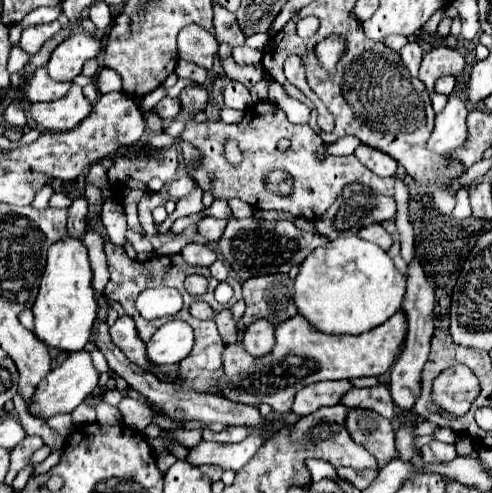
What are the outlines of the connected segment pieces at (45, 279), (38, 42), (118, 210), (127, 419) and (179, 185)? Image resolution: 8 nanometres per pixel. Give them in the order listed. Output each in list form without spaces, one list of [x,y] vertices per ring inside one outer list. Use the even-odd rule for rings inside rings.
[[[65,236],[55,242],[47,252],[47,266],[41,276],[37,300],[31,308],[35,316],[35,336],[45,344],[65,350],[79,352],[89,342],[93,322],[97,318],[97,298],[91,286],[93,270],[87,246],[75,236]]]
[[[55,20],[55,22],[49,22],[49,24],[41,24],[41,26],[31,26],[31,28],[25,28],[23,34],[21,34],[21,40],[19,40],[19,46],[29,52],[29,54],[35,54],[39,52],[39,48],[61,28],[61,24]]]
[[[109,198],[105,200],[103,204],[103,212],[101,212],[101,220],[103,220],[103,226],[107,228],[107,236],[111,240],[113,246],[119,246],[119,248],[125,248],[125,234],[127,234],[127,220],[125,220],[125,212],[123,212],[123,206]]]
[[[123,396],[117,410],[123,416],[123,424],[133,426],[133,430],[137,430],[137,432],[141,432],[145,426],[149,426],[151,418],[153,418],[151,410],[145,404],[141,404],[141,402],[133,400],[133,398],[127,398],[127,396]]]
[[[181,176],[181,178],[177,178],[177,180],[173,180],[171,184],[169,184],[169,196],[177,202],[177,200],[181,200],[183,196],[187,196],[191,190],[195,190],[195,186],[197,186],[197,182],[191,178],[191,176]]]

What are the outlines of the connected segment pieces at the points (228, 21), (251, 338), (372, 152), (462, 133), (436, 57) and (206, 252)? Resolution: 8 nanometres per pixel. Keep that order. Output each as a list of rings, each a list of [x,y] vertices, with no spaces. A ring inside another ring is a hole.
[[[215,2],[215,18],[213,18],[213,26],[215,26],[215,38],[219,44],[229,44],[231,48],[245,44],[245,36],[237,26],[235,14],[227,12],[225,8],[221,8]]]
[[[265,318],[255,320],[253,324],[247,326],[247,330],[243,332],[243,346],[249,354],[253,356],[261,356],[267,354],[273,348],[275,342],[275,334],[273,334],[273,324]]]
[[[361,144],[355,150],[355,156],[359,158],[361,164],[365,164],[377,176],[393,176],[395,170],[397,170],[397,166],[399,166],[387,152],[381,152],[381,150],[365,146],[365,144]]]
[[[449,96],[447,106],[441,114],[435,116],[435,128],[433,136],[427,140],[427,150],[435,154],[447,154],[449,150],[455,150],[457,146],[465,144],[467,138],[467,108],[465,102],[457,96]]]
[[[437,46],[423,56],[423,62],[419,68],[419,80],[427,86],[429,92],[433,92],[437,78],[445,74],[463,74],[465,66],[467,64],[461,52],[451,50],[447,46]]]
[[[187,244],[179,254],[189,266],[211,266],[217,260],[217,254],[205,244]]]

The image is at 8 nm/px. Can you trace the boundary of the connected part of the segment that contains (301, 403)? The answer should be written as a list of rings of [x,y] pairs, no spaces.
[[[349,380],[309,384],[297,392],[297,398],[293,402],[293,412],[299,416],[305,416],[319,410],[321,406],[335,406],[351,388],[353,384]]]

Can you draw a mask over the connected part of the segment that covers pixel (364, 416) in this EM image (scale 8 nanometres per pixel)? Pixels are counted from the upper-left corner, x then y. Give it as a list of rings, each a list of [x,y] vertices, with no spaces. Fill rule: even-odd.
[[[349,408],[345,426],[353,442],[367,448],[383,468],[395,454],[395,430],[391,420],[365,408]]]

